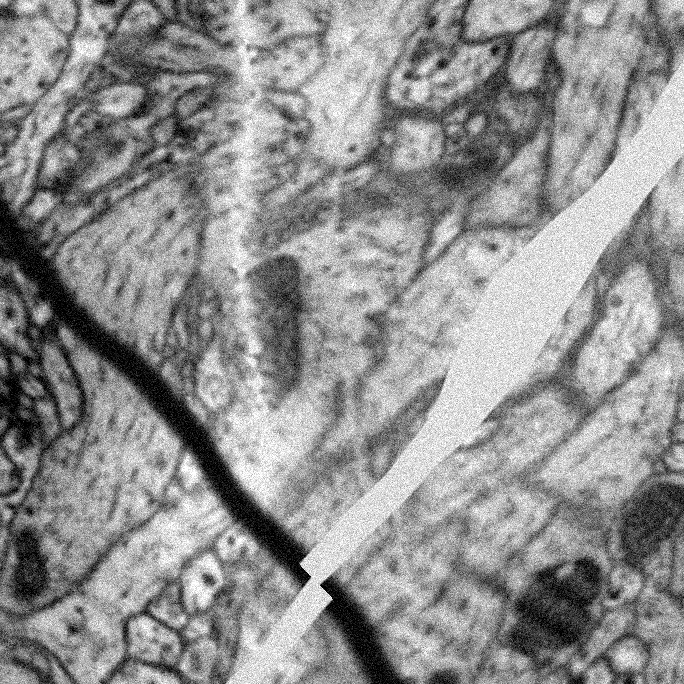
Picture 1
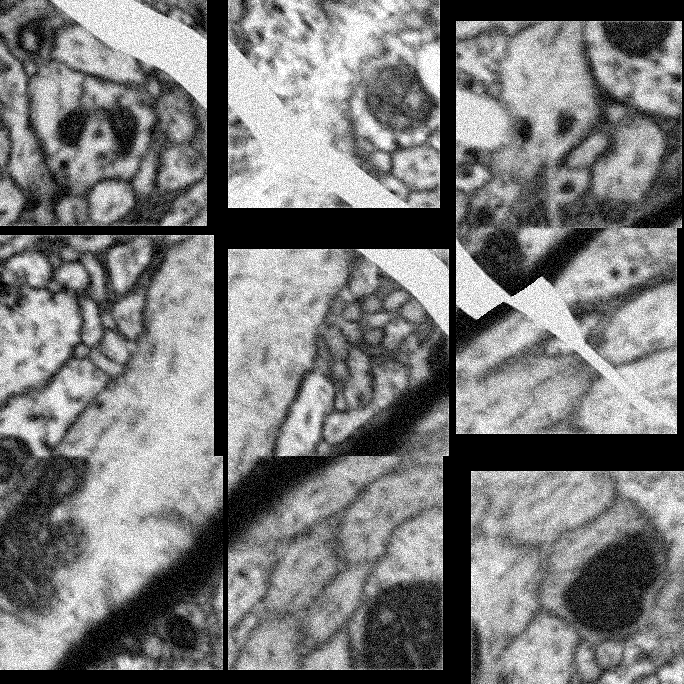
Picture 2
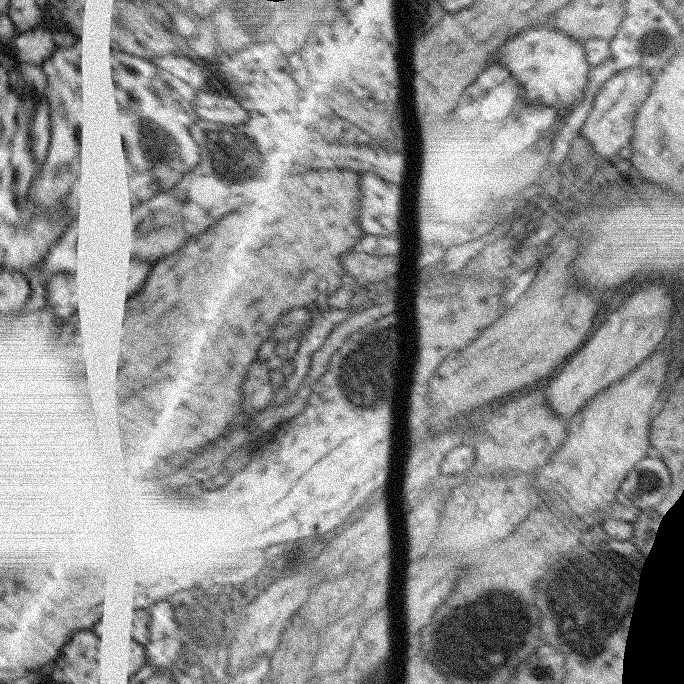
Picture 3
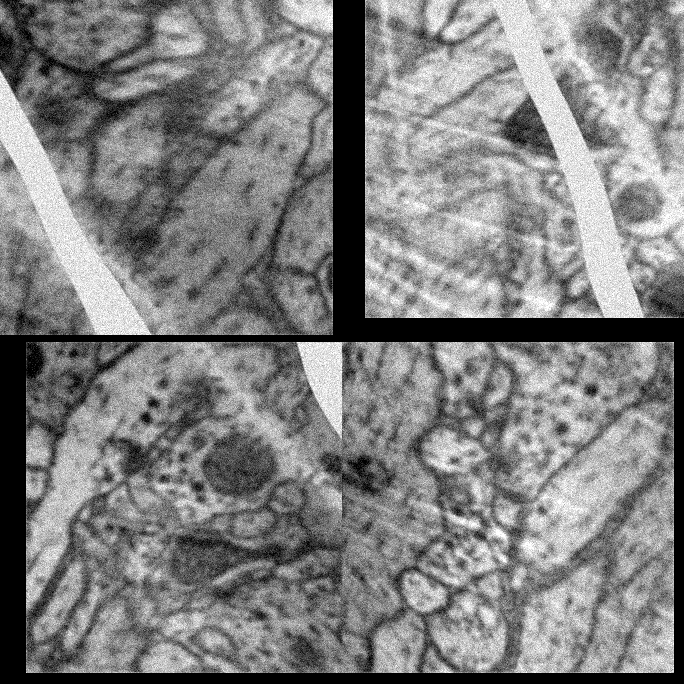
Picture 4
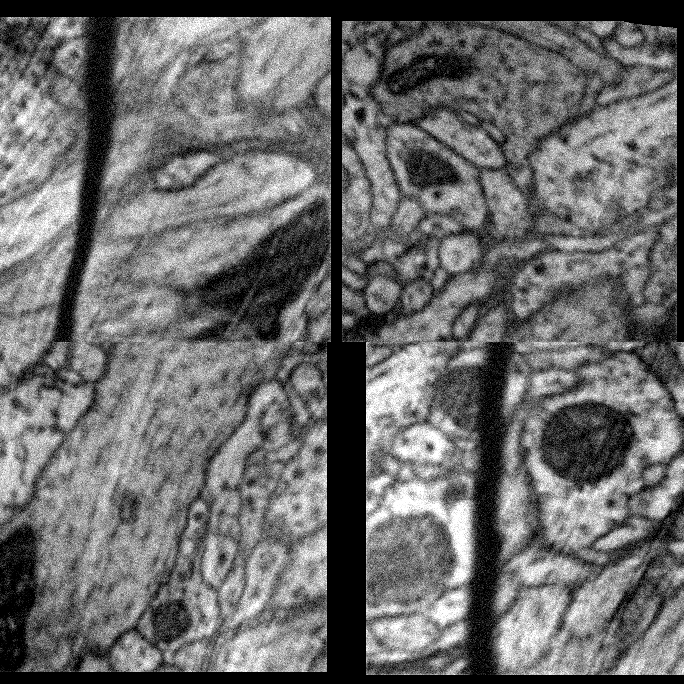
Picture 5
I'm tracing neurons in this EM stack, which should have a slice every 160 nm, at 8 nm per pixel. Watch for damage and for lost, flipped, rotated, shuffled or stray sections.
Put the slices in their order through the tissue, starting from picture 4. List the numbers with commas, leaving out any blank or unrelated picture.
4, 5, 2, 1, 3

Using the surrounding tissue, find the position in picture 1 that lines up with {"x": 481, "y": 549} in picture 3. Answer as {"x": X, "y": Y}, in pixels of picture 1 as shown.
{"x": 542, "y": 513}

